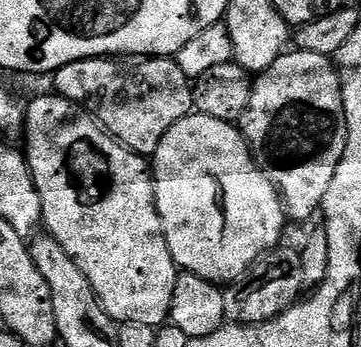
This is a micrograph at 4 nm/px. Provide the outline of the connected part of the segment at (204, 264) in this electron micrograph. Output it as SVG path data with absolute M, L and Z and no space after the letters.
M192 112L184 120L180 120L164 136L160 148L152 155L152 177L154 179L154 199L158 205L158 214L162 217L162 231L168 244L168 252L172 252L174 264L179 271L195 274L204 280L215 284L229 284L234 279L245 274L263 254L269 254L271 250L279 245L282 238L282 229L288 226L286 207L282 204L282 197L270 183L270 177L254 160L250 147L246 145L241 129L235 123L224 120L212 120L212 116L204 116L197 112Z

